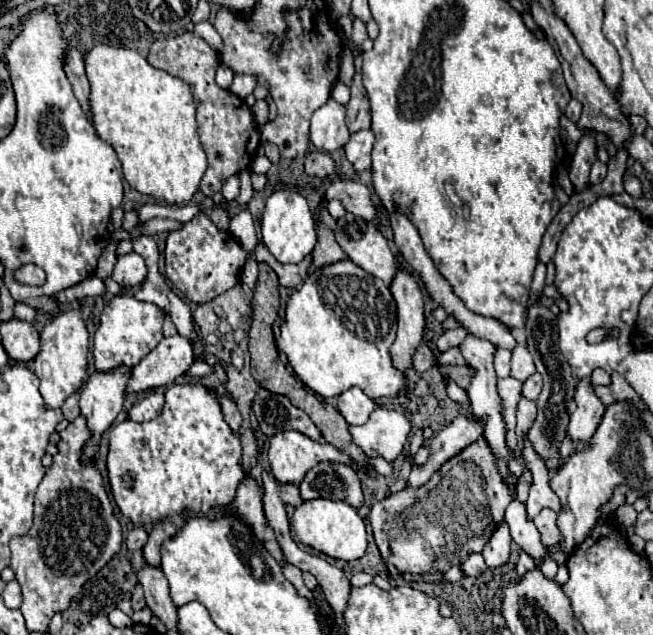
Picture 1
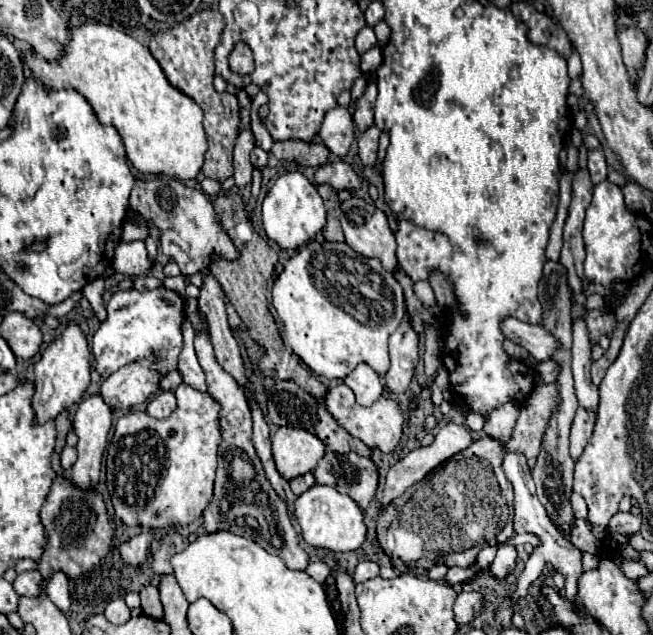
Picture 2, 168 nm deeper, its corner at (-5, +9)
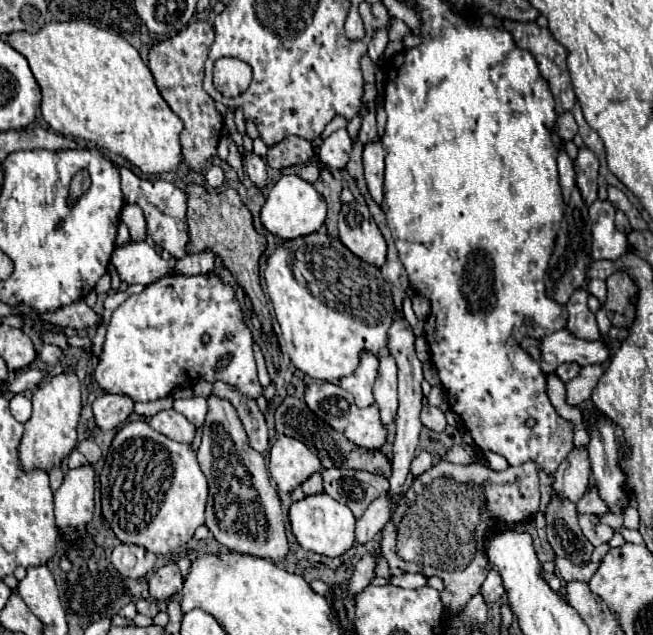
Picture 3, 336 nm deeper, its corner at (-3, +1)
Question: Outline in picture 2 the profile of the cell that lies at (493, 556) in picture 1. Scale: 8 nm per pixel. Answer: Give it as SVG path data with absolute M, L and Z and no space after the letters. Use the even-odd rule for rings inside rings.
M501 543L497 547L497 555L495 555L495 561L491 563L489 571L497 577L497 579L505 579L513 573L515 569L515 561L517 561L517 549L513 545L507 545L507 543Z

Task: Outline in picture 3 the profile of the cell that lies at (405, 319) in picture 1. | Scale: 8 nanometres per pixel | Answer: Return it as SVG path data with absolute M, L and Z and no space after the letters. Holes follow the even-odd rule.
M381 351L379 357L381 365L373 387L373 395L375 395L375 405L381 411L381 423L389 425L391 421L395 421L397 415L397 365L389 353L383 357Z

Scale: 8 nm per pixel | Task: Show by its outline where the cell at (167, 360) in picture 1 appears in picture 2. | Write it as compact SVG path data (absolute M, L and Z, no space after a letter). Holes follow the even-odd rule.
M145 357L115 371L101 385L103 399L113 409L129 409L149 399L149 395L159 389L159 381L163 379L163 373L155 371L151 365L153 357Z

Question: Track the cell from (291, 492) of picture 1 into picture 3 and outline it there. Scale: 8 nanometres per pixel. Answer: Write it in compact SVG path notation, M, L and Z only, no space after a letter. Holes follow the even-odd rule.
M315 473L315 475L311 475L301 487L297 487L297 489L291 493L291 497L293 497L293 501L299 501L299 499L303 499L303 497L317 495L317 493L321 493L321 491L323 491L323 477L321 477L319 473Z

